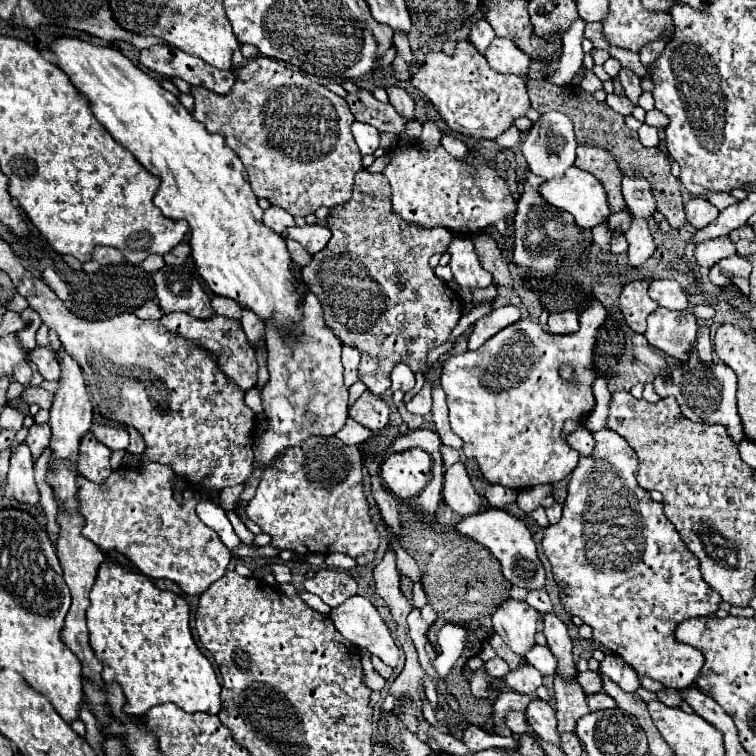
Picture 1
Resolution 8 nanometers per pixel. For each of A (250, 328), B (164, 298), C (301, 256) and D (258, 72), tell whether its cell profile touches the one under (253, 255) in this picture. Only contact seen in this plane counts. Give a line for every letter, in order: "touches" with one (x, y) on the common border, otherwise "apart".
A: touches (254, 312)
B: touches (197, 272)
C: touches (288, 250)
D: touches (228, 147)

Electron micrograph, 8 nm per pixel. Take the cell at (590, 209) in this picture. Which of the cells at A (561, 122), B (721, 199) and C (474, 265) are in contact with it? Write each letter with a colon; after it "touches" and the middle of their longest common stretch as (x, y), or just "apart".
A: touches (559, 177)
B: apart
C: apart

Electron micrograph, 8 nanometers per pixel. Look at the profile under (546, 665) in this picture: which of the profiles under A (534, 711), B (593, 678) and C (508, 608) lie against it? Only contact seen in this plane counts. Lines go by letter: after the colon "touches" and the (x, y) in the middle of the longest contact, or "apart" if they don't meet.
A: apart
B: apart
C: touches (531, 649)

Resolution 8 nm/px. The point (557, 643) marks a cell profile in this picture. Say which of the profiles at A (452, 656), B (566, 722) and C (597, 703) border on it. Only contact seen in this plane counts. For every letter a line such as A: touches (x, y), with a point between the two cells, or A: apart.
A: apart
B: touches (566, 678)
C: apart

